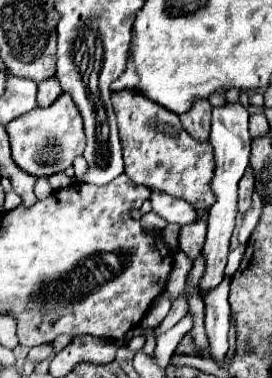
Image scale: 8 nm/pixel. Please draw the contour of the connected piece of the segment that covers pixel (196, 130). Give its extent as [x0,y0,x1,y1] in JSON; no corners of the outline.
[180,101,212,141]

